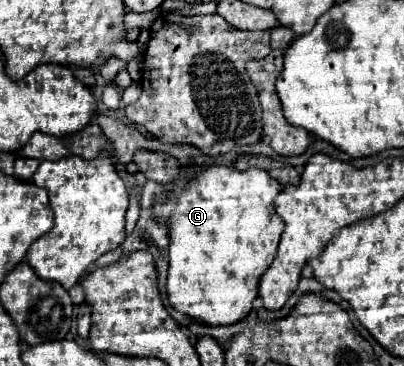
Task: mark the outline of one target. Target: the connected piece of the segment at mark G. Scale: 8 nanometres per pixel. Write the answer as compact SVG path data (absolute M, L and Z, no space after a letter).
M213 165L207 171L199 171L197 179L187 181L185 169L181 169L177 181L171 185L175 191L167 199L155 203L155 213L165 219L171 231L169 243L169 277L167 295L169 303L183 315L203 325L233 325L245 319L253 301L259 295L259 279L277 255L277 247L283 233L283 221L277 217L273 199L281 193L281 185L261 169L237 171L233 167Z

